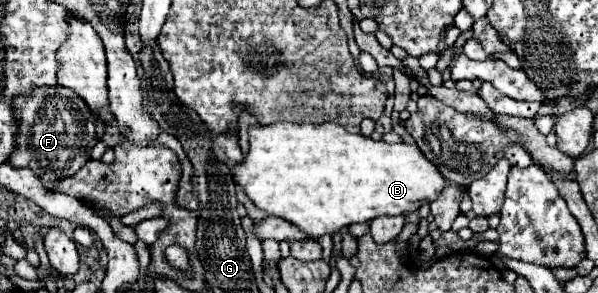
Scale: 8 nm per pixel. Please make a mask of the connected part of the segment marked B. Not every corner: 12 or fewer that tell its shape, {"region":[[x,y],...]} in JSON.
{"region":[[256,125],[236,183],[318,239],[446,187],[416,145]]}

